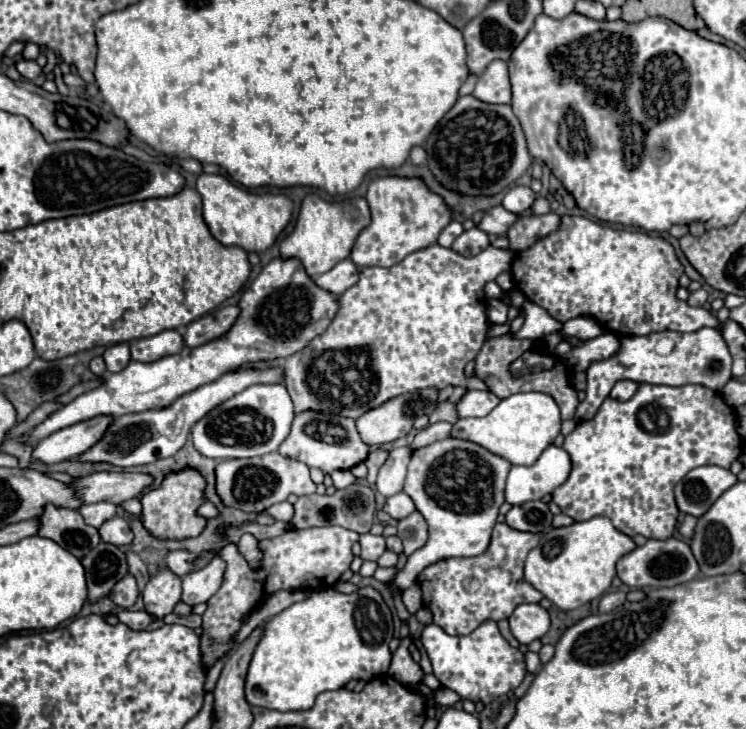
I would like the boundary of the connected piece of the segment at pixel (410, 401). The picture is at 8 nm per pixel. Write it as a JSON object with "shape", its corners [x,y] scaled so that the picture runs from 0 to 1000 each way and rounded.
{"shape":[[[571,532],[566,538],[555,538],[555,540],[539,540],[528,549],[520,549],[517,554],[485,568],[477,576],[477,587],[480,595],[485,598],[485,606],[493,612],[512,612],[520,606],[528,606],[539,598],[544,598],[552,590],[552,576],[566,571],[566,568],[579,568],[584,560],[584,546],[587,546],[587,535],[582,532]]]}

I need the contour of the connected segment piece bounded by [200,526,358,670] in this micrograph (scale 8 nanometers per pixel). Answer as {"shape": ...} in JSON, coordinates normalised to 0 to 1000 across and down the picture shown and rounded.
{"shape":[[[458,722],[383,727],[370,738],[357,738],[346,743],[351,765],[343,782],[338,782],[330,765],[319,757],[319,746],[314,743],[303,746],[292,757],[292,763],[303,771],[298,804],[276,826],[279,834],[271,842],[271,872],[268,872],[271,916],[279,919],[295,903],[300,903],[311,889],[316,889],[314,872],[324,859],[324,848],[340,837],[340,829],[349,831],[357,823],[357,818],[365,818],[373,809],[445,807],[456,796],[456,790],[469,779],[469,771],[475,765],[472,760],[475,743],[480,743],[480,733]]]}

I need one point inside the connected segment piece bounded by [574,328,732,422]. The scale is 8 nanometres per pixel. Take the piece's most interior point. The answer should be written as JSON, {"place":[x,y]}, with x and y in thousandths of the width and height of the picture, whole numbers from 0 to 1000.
{"place":[940,490]}

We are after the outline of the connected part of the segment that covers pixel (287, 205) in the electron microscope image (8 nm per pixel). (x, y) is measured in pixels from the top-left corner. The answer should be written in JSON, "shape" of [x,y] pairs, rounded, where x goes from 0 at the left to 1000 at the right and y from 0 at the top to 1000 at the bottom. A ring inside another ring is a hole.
{"shape":[[[271,236],[263,250],[263,261],[271,269],[273,302],[284,324],[303,337],[322,337],[330,346],[349,348],[359,343],[391,299],[391,274],[381,266],[332,263],[295,239]]]}

